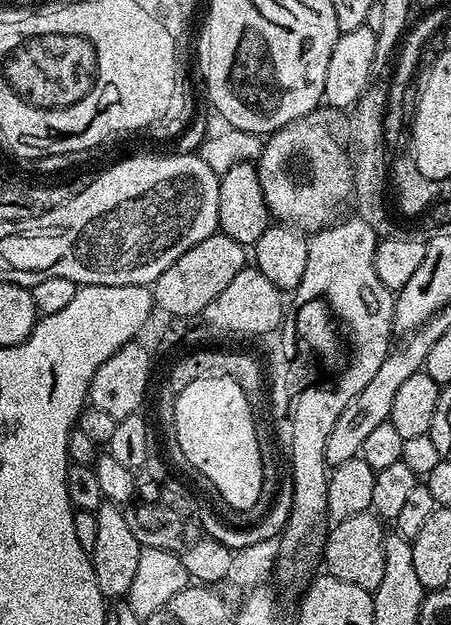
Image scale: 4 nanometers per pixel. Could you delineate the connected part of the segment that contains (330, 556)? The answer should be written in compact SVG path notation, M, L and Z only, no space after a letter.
M371 509L354 513L354 517L346 517L346 521L333 522L324 536L323 570L338 577L338 581L347 581L350 585L358 585L358 589L376 592L378 585L382 585L382 572L386 570L386 528L383 526L380 516Z

